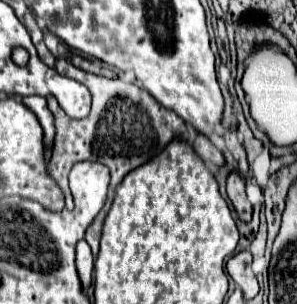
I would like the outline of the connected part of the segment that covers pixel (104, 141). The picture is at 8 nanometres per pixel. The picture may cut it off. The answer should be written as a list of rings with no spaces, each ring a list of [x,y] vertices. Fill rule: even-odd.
[[[63,57],[57,59],[55,69],[71,79],[77,79],[79,83],[85,83],[85,87],[89,89],[91,97],[93,97],[93,107],[89,117],[85,119],[71,119],[59,105],[57,99],[53,95],[47,95],[47,107],[51,113],[59,113],[59,129],[61,129],[61,189],[65,193],[65,207],[69,210],[74,208],[73,197],[67,183],[67,177],[73,167],[73,163],[77,161],[85,161],[85,159],[99,159],[103,165],[107,165],[111,169],[111,185],[109,185],[109,197],[105,207],[101,209],[101,213],[95,217],[95,225],[89,225],[85,241],[91,245],[93,255],[97,255],[99,251],[99,239],[101,239],[101,229],[103,229],[103,219],[111,207],[113,195],[115,195],[115,187],[121,183],[121,179],[131,173],[133,169],[141,167],[143,163],[151,161],[155,155],[159,155],[173,139],[181,139],[187,141],[187,125],[185,121],[165,109],[161,103],[157,103],[145,89],[139,89],[133,83],[125,83],[121,79],[107,79],[107,77],[99,77],[93,73],[87,73],[75,65],[71,65],[69,61],[65,61]]]

